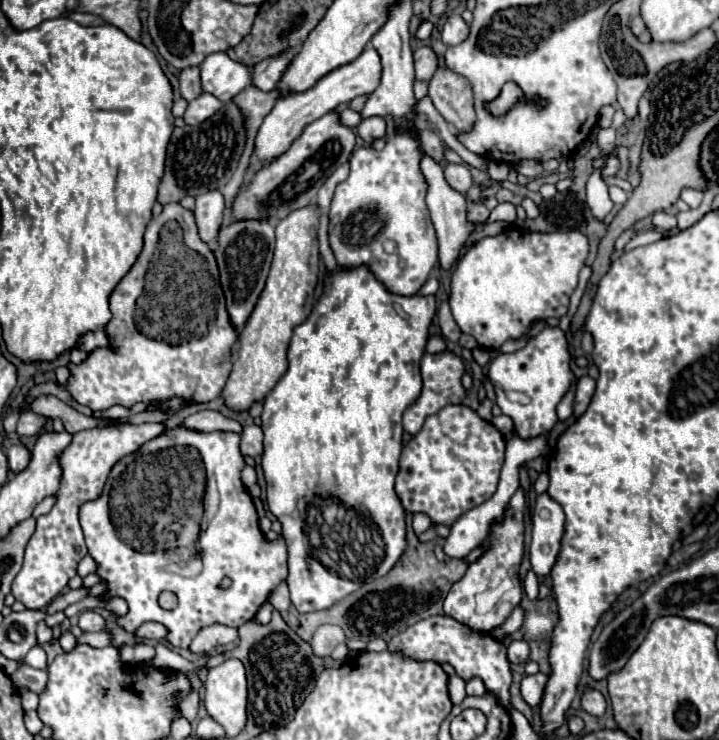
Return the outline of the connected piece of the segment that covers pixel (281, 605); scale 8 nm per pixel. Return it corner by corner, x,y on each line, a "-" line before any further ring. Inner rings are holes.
285,580
269,594
269,602
273,604
273,608
275,610
279,610
279,612
283,612
283,610
287,610
289,606
291,606
291,600
289,600
289,590
287,590
287,584
285,584

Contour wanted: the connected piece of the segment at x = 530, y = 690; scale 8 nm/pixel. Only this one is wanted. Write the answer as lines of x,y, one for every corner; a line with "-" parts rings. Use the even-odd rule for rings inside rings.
533,674
533,676
525,676
521,680
521,694
523,694
523,700
535,708
539,702
541,702
541,696
543,696
543,688
545,688
545,682
547,682
547,676
545,674

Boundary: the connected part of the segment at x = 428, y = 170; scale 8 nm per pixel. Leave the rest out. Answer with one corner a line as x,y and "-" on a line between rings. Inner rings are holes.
427,154
421,156
421,174
427,182
427,206
431,212
431,220
435,224
437,240
439,240
439,264
441,264
441,268
451,268
459,256
461,246
465,244
465,240
469,238
469,234
473,230
473,224
467,222
467,200
463,194
459,194
445,182
443,166

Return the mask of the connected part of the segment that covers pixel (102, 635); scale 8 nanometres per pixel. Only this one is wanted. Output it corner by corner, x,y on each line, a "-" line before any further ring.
101,630
101,632
87,632
87,634
83,634
77,640
81,644
89,644
89,646
95,646
95,648
103,648
103,646
109,646
113,638
111,638
111,634
107,630

